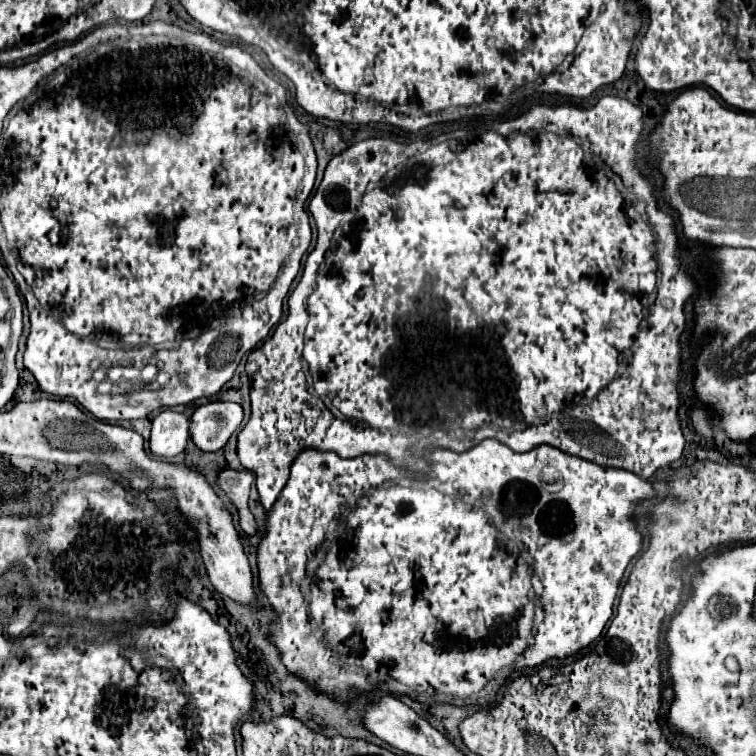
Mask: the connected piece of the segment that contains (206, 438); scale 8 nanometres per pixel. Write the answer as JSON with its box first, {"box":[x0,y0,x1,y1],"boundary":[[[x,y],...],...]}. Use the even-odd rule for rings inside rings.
{"box":[191,402,243,452],"boundary":[[[209,402],[191,416],[191,440],[203,452],[221,450],[229,436],[239,428],[243,408],[235,402]]]}

